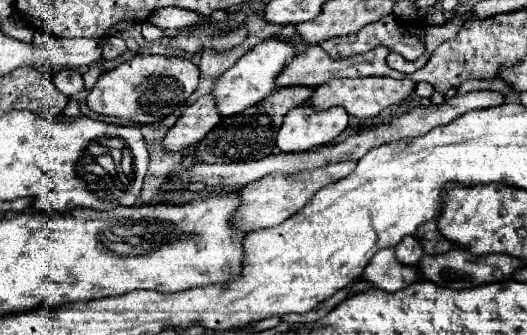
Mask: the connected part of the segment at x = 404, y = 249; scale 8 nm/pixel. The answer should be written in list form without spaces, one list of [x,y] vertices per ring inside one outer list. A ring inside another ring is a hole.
[[[404,236],[404,240],[394,248],[394,254],[404,266],[416,266],[416,262],[424,256],[424,250],[414,236]]]

